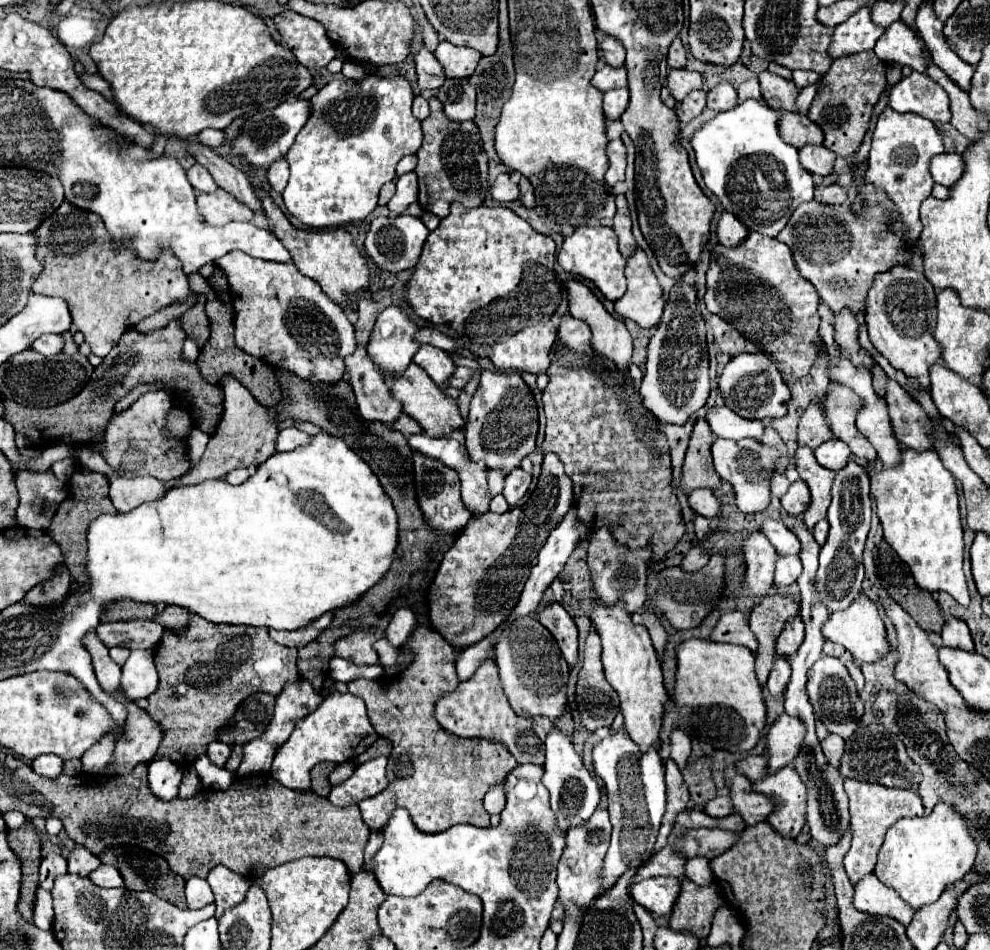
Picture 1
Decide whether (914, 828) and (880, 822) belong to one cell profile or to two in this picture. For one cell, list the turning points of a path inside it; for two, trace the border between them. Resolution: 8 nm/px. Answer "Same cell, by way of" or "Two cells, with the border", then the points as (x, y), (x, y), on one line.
Two cells, with the border (874, 874), (877, 856), (882, 848), (888, 829), (892, 825), (897, 824), (900, 819), (922, 818), (925, 817), (925, 814)

